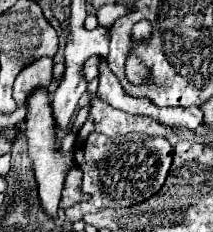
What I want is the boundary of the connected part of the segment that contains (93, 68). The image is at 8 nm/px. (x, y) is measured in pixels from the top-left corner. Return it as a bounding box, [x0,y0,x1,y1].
[84,57,100,81]

